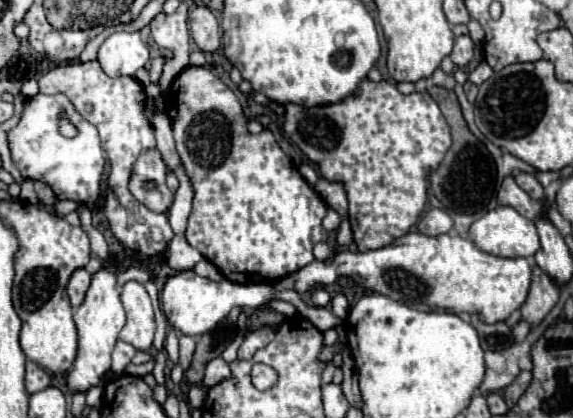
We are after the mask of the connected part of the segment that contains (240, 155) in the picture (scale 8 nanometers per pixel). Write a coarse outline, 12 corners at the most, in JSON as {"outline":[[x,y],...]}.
{"outline":[[207,67],[163,97],[195,189],[189,245],[275,283],[327,205]]}

